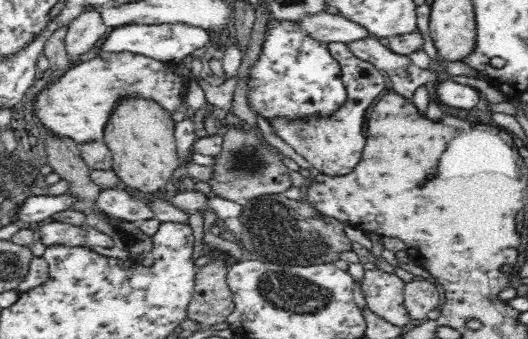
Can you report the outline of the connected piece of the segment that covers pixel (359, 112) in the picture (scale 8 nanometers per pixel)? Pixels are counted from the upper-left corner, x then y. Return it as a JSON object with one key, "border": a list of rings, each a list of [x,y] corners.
{"border":[[[325,42],[330,55],[338,62],[341,71],[341,80],[346,89],[346,101],[338,111],[330,115],[310,115],[302,119],[289,119],[282,115],[276,115],[274,119],[267,119],[272,133],[294,149],[294,153],[303,157],[312,164],[311,170],[327,175],[347,176],[360,162],[364,146],[367,143],[367,135],[364,135],[364,123],[366,123],[366,110],[378,99],[378,95],[385,91],[385,80],[382,72],[378,71],[374,64],[366,60],[358,59],[349,52],[344,43]]]}

